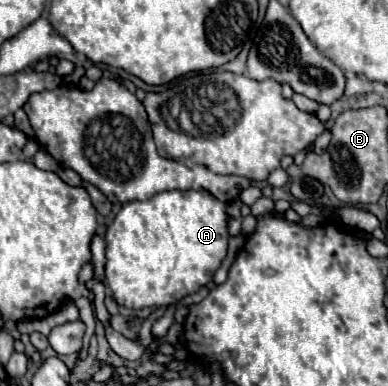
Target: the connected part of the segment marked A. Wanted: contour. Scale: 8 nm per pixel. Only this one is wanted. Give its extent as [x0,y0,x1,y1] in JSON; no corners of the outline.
[105,190,227,308]

